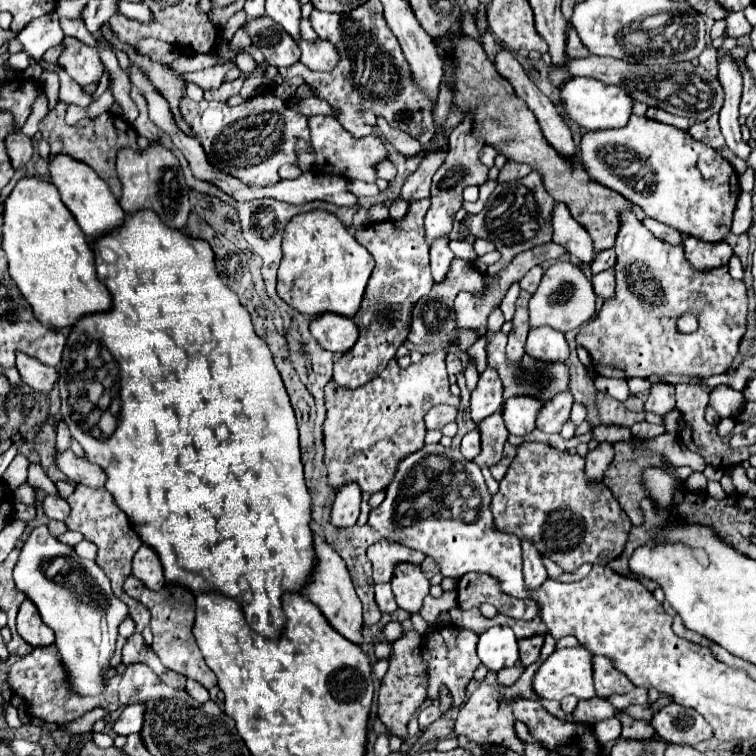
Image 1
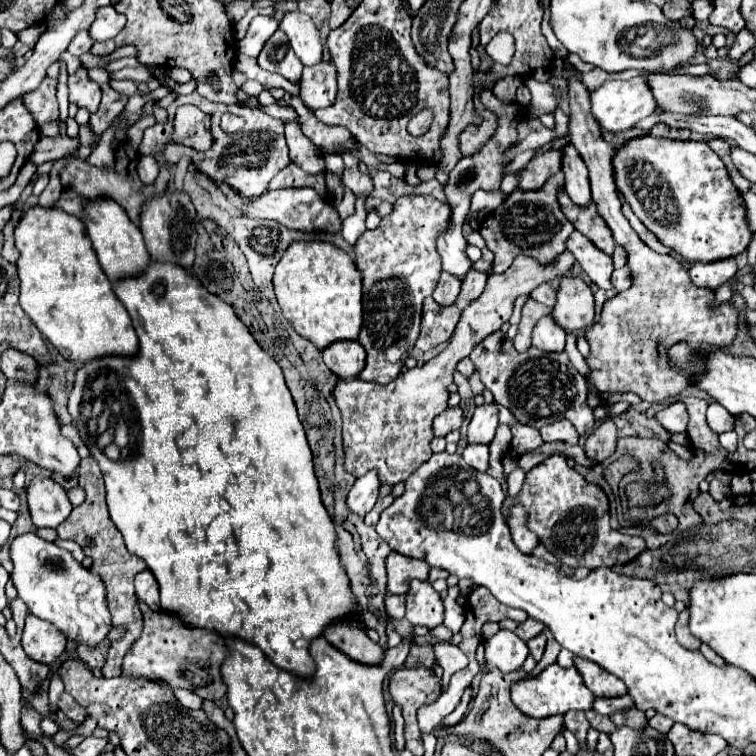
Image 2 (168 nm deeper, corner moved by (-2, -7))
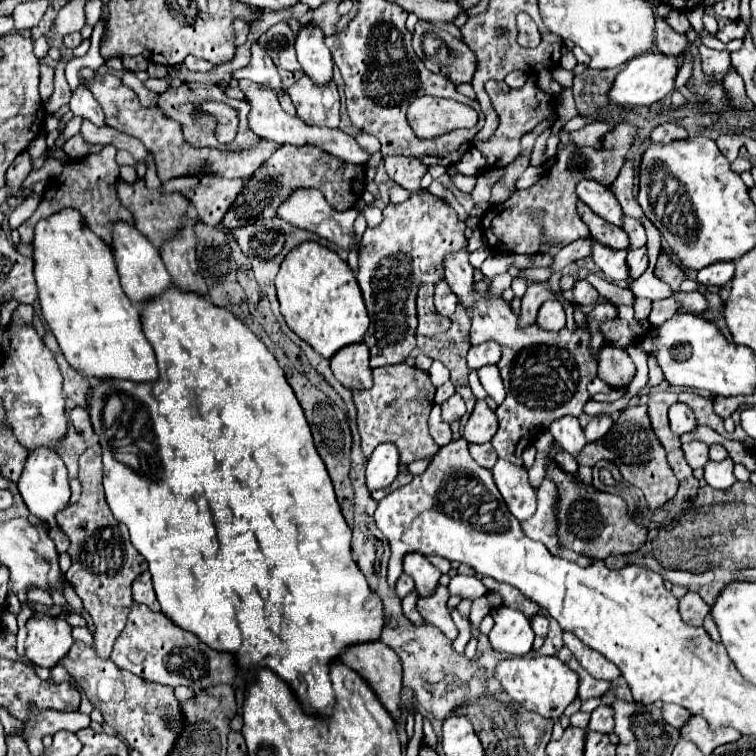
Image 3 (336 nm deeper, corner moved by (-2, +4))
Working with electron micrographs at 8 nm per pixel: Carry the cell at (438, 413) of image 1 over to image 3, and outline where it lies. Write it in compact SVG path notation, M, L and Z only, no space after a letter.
M454 394L450 396L444 404L442 404L442 418L444 422L454 422L454 420L460 420L466 412L466 406L464 406L464 400L462 396Z

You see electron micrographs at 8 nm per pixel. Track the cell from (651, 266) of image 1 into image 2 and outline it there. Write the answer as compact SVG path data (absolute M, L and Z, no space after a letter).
M564 59L564 71L574 73L566 77L570 105L570 141L590 171L592 199L598 205L598 213L612 229L616 243L626 249L626 267L632 271L630 289L608 299L602 307L600 321L584 333L590 345L590 355L586 357L586 363L590 367L590 379L600 393L632 391L644 401L658 403L688 389L696 375L704 371L702 361L698 357L692 357L686 369L674 367L668 355L672 345L676 345L678 341L686 341L694 349L702 343L708 343L710 347L718 349L730 347L738 333L738 311L730 301L712 307L714 291L706 291L690 283L686 267L676 257L652 251L630 227L628 219L620 211L620 199L612 179L610 159L614 157L616 149L612 143L602 139L602 129L590 115L590 93L586 85L576 77L578 71L568 63L568 59Z

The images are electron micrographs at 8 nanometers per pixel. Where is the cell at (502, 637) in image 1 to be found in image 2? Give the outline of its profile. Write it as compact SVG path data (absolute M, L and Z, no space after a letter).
M498 631L486 643L486 663L488 667L498 667L502 673L518 671L528 657L526 643L512 631Z

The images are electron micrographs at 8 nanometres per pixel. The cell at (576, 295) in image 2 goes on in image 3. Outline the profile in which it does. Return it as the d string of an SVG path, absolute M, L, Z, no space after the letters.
M578 280L576 286L574 286L574 302L578 306L592 306L596 304L596 300L600 298L600 294L596 292L594 286L590 286L586 280Z

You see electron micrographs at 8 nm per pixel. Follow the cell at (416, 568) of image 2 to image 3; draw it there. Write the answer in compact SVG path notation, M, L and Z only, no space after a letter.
M416 552L410 554L410 556L406 556L406 560L404 560L404 572L414 578L416 590L420 592L420 596L432 596L434 590L436 590L436 586L438 586L440 576L442 576L442 572L436 566L432 566L426 560L426 556L416 554Z

